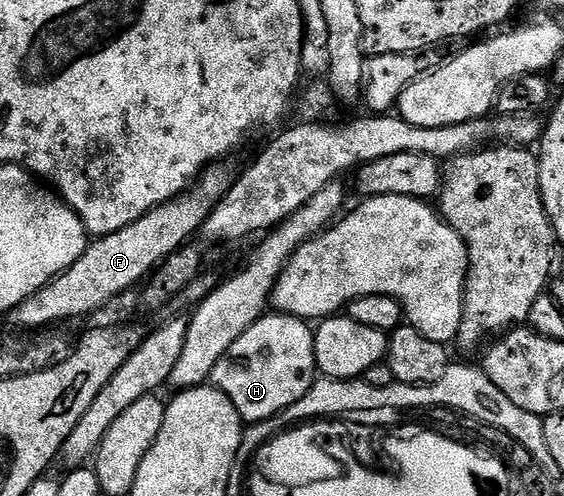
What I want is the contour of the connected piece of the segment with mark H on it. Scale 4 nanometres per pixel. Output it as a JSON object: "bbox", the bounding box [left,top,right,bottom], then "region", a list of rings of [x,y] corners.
{"bbox":[212,314,315,424],"region":[[[267,314],[248,326],[232,342],[232,350],[216,362],[212,384],[232,398],[232,406],[236,406],[243,421],[259,424],[300,402],[315,379],[314,328],[295,316]]]}

